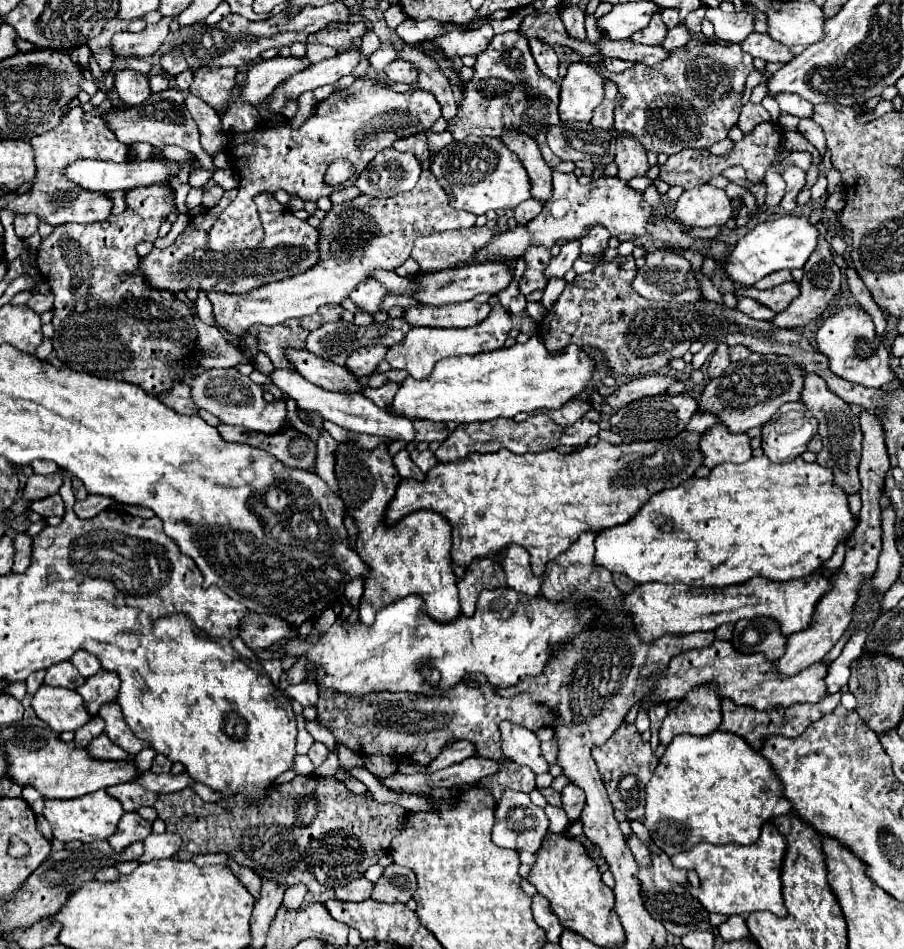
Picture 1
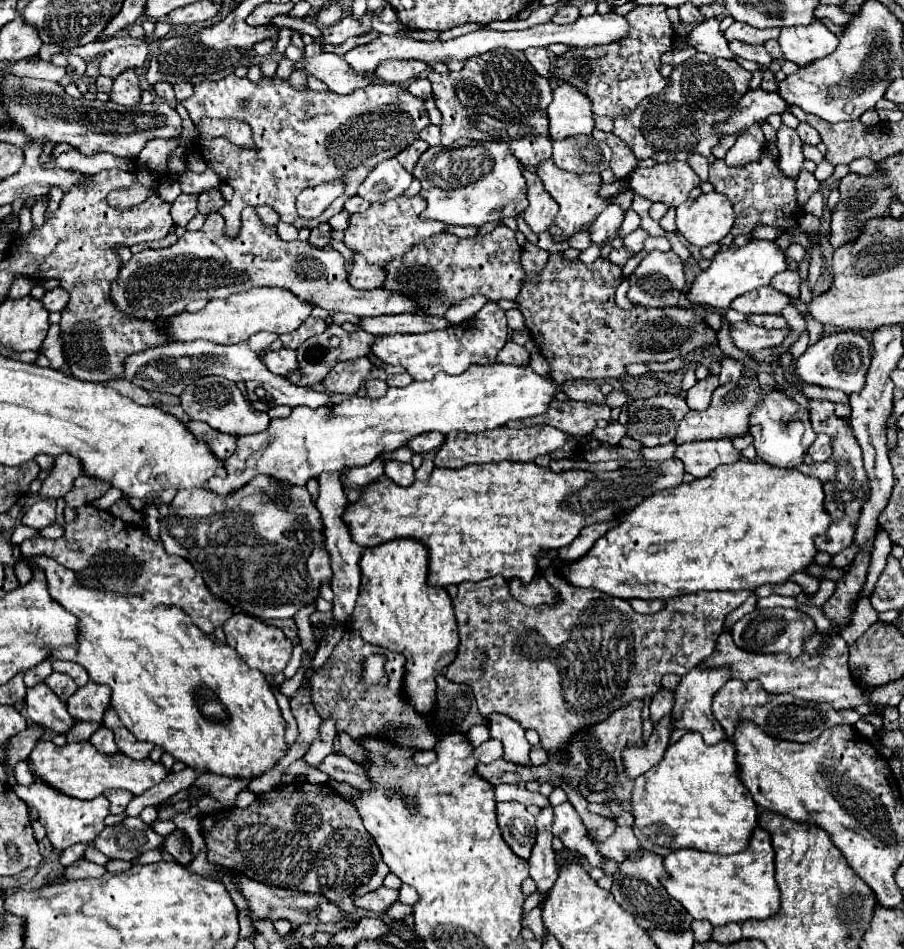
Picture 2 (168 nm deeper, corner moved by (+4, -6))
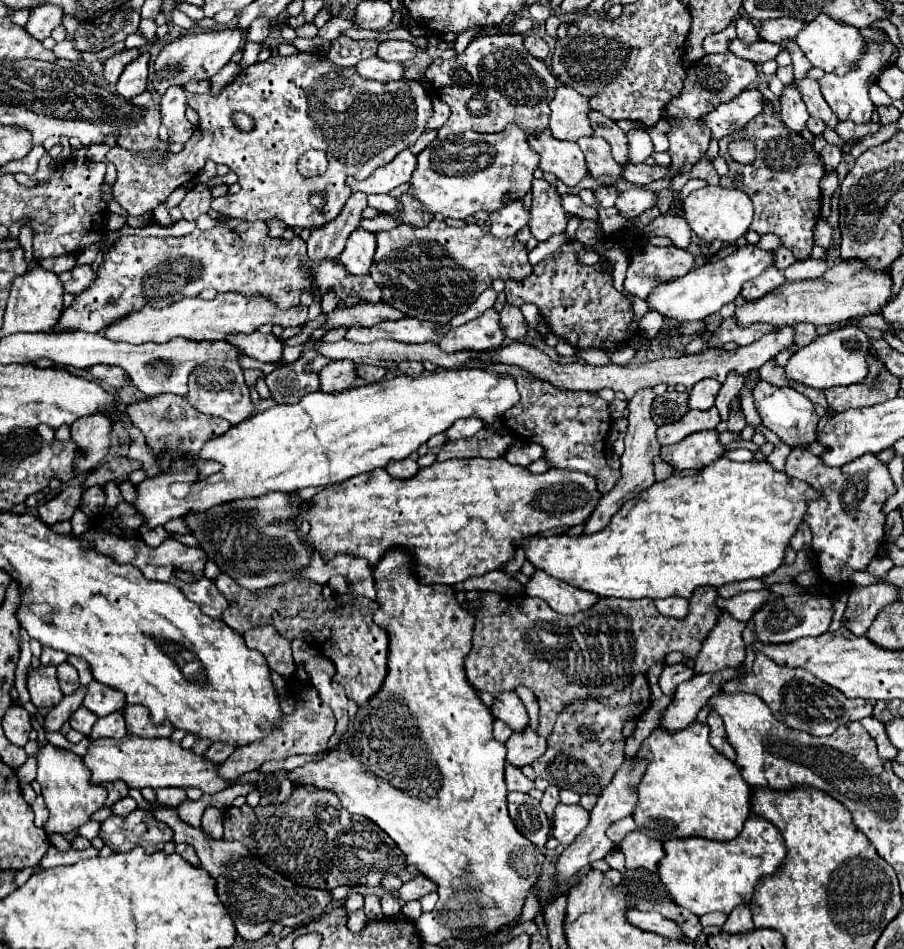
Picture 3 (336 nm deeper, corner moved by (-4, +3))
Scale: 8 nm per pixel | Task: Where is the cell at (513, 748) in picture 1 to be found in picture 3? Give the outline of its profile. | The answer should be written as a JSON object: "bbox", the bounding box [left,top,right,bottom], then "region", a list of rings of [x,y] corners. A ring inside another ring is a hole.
{"bbox":[492,692,528,732],"region":[[[508,692],[504,696],[494,698],[492,716],[496,720],[506,722],[514,732],[524,732],[528,728],[528,714],[516,692]]]}

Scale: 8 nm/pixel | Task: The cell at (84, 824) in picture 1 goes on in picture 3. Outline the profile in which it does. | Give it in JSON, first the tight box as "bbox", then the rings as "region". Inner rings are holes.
{"bbox":[24,742,108,834],"region":[[[28,742],[24,750],[29,756],[38,758],[38,776],[36,780],[42,786],[42,796],[46,800],[46,806],[50,810],[50,818],[44,824],[44,830],[48,834],[74,834],[82,824],[92,820],[92,814],[100,810],[108,798],[108,790],[104,786],[92,786],[88,784],[88,770],[84,770],[84,764],[80,764],[80,756],[58,750],[56,746],[48,744],[44,748],[38,748],[38,742]]]}

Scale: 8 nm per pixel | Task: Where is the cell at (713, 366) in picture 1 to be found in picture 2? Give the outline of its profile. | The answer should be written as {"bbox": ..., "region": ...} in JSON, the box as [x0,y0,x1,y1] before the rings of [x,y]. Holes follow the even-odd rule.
{"bbox":[686,375,718,411],"region":[[[708,375],[706,379],[698,381],[686,395],[686,403],[690,409],[694,411],[704,411],[708,409],[710,405],[710,399],[712,399],[712,393],[714,389],[718,387],[718,377],[716,375]]]}

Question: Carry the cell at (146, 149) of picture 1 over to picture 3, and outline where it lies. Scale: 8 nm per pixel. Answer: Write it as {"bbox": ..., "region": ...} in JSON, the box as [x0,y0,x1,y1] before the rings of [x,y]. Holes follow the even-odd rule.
{"bbox":[162,86,194,142],"region":[[[170,86],[166,94],[162,96],[162,124],[168,128],[170,142],[188,142],[188,138],[194,132],[194,126],[186,120],[184,110],[186,110],[186,94],[180,86]]]}

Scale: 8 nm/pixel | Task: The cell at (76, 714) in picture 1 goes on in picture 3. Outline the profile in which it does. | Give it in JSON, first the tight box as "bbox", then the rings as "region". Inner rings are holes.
{"bbox":[28,666,64,708],"region":[[[40,666],[38,670],[30,668],[28,692],[36,708],[54,708],[64,698],[56,678],[56,668],[54,666]]]}

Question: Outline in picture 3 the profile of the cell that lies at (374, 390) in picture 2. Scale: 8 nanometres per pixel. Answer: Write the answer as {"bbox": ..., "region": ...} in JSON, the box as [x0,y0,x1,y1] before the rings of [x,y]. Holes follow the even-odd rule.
{"bbox":[358,366,386,382],"region":[[[358,366],[358,376],[364,382],[380,382],[384,378],[386,370],[380,366]]]}

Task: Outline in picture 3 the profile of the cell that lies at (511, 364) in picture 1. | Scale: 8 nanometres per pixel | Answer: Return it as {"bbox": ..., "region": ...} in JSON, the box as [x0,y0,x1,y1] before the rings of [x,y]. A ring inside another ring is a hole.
{"bbox":[134,366,520,526],"region":[[[462,366],[462,368],[446,368],[446,370],[436,370],[436,372],[428,372],[428,374],[422,374],[418,378],[412,378],[412,376],[396,376],[392,380],[382,380],[382,382],[374,382],[374,384],[366,384],[366,386],[356,386],[356,388],[350,388],[346,392],[340,392],[340,394],[326,394],[326,392],[312,392],[308,396],[304,396],[298,404],[278,404],[274,408],[268,408],[266,412],[260,412],[252,418],[248,418],[244,424],[236,424],[232,426],[224,436],[220,436],[220,440],[210,440],[202,450],[200,450],[200,458],[212,458],[216,462],[222,464],[222,470],[212,474],[208,480],[202,480],[198,482],[196,480],[196,470],[194,468],[188,468],[184,464],[176,464],[176,468],[172,468],[172,472],[168,474],[158,474],[154,478],[146,478],[144,482],[140,482],[136,486],[138,490],[138,498],[134,502],[136,510],[140,514],[144,514],[146,518],[146,524],[148,526],[164,526],[168,520],[172,518],[182,518],[186,516],[188,512],[204,512],[208,508],[212,508],[214,504],[222,504],[222,502],[228,502],[228,500],[238,500],[238,498],[250,498],[250,496],[262,496],[270,490],[282,490],[282,492],[292,492],[292,490],[300,490],[300,488],[306,488],[306,486],[328,486],[328,484],[338,484],[338,482],[344,482],[356,474],[364,474],[364,472],[372,472],[374,468],[384,468],[390,460],[402,460],[406,456],[410,456],[412,452],[416,452],[430,436],[434,434],[440,434],[440,432],[446,432],[458,418],[480,418],[484,424],[494,424],[498,422],[504,412],[512,406],[516,406],[520,402],[520,392],[516,388],[516,380],[512,376],[500,376],[496,372],[488,372],[484,368],[468,368],[468,366]],[[172,482],[192,482],[192,490],[188,496],[184,498],[174,498],[170,492],[168,492],[168,486]]]}

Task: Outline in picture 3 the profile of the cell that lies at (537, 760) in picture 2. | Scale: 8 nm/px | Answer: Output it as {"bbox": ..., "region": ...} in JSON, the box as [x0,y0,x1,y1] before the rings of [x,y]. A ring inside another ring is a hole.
{"bbox":[506,728,548,768],"region":[[[526,728],[524,732],[514,732],[508,742],[506,742],[506,748],[508,748],[508,754],[506,754],[506,760],[516,766],[516,768],[522,768],[526,764],[532,764],[534,760],[538,760],[548,744],[546,744],[546,738],[538,736],[536,732],[532,732],[530,728]]]}

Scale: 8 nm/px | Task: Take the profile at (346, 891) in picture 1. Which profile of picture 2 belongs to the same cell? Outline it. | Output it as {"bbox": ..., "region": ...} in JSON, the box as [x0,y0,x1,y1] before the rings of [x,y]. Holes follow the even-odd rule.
{"bbox":[354,887,398,913],"region":[[[380,887],[376,891],[370,891],[358,899],[354,899],[354,905],[360,909],[366,909],[368,913],[386,913],[386,909],[392,905],[392,901],[398,899],[398,891],[396,889],[388,889],[388,887]]]}

